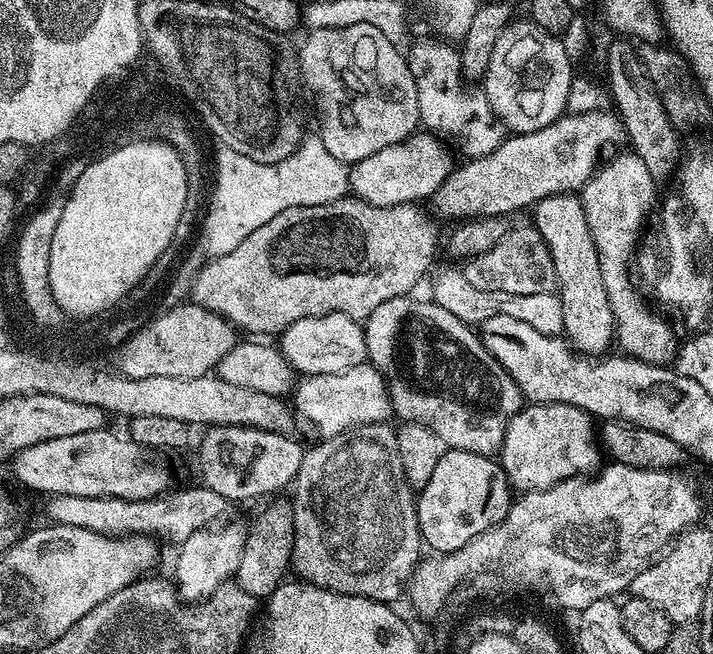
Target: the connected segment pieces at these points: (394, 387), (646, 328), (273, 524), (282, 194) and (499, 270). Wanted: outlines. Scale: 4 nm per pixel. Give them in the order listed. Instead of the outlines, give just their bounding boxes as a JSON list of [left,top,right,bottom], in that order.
[[363,294,522,456],[582,150,678,366],[234,498,294,598],[206,146,349,254],[463,226,558,294]]

